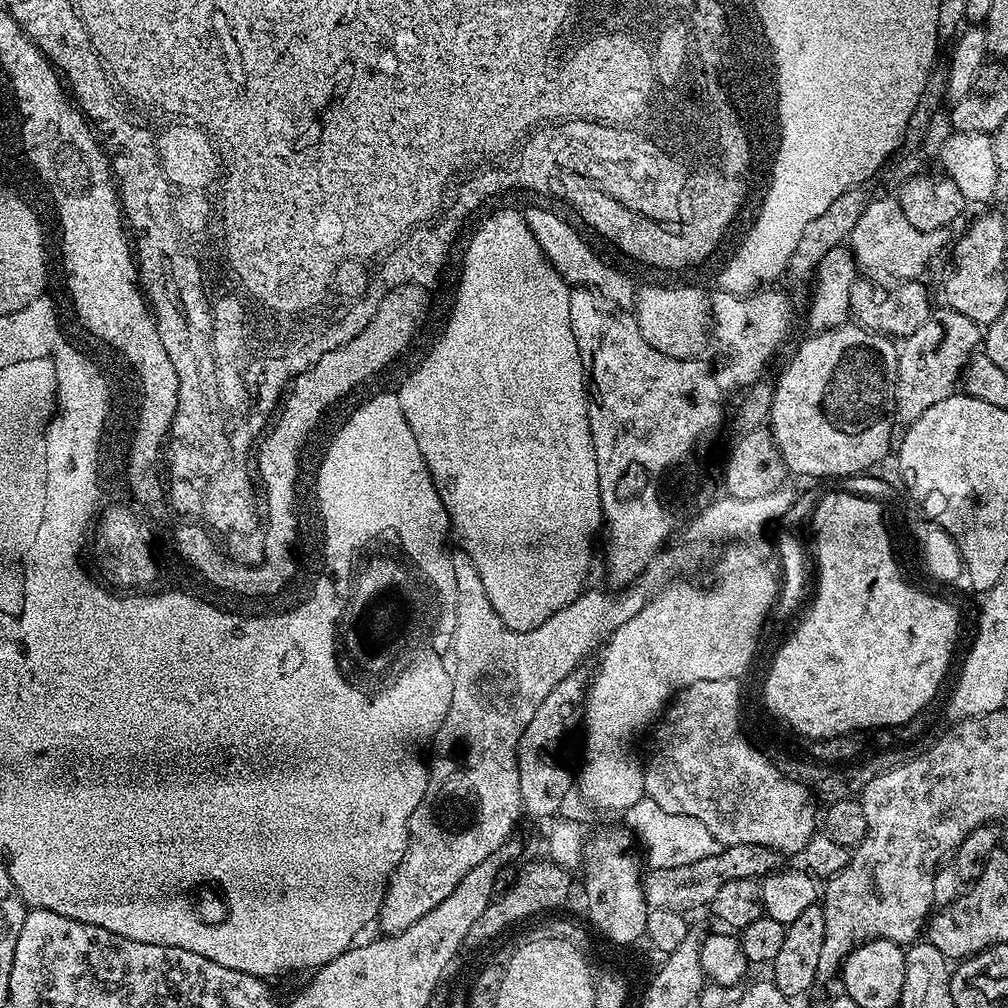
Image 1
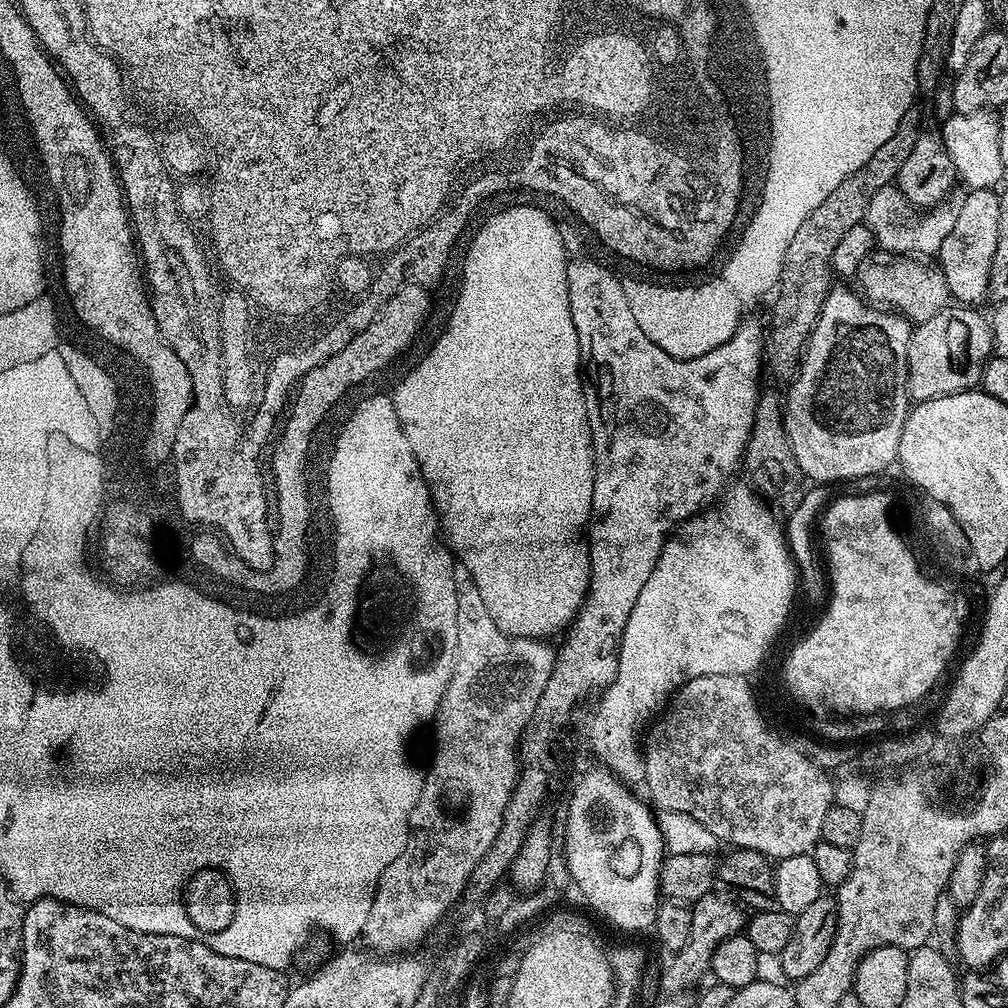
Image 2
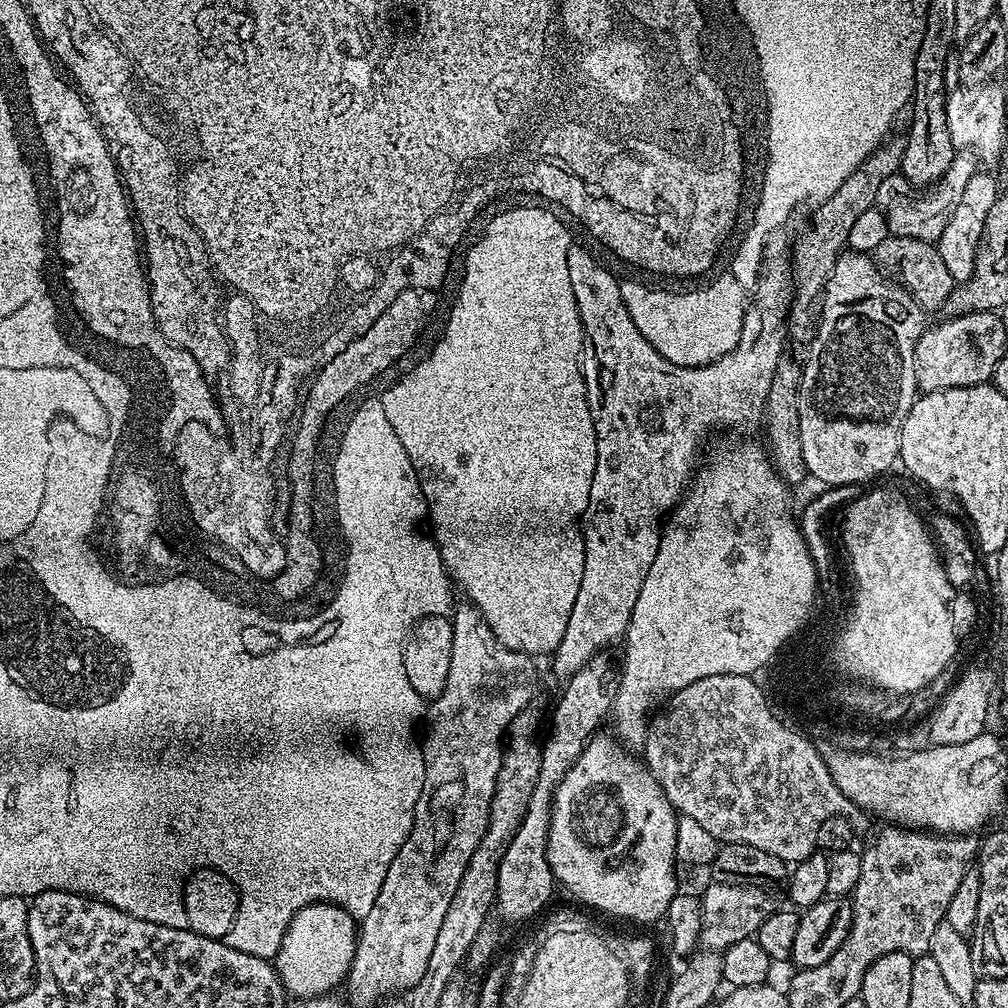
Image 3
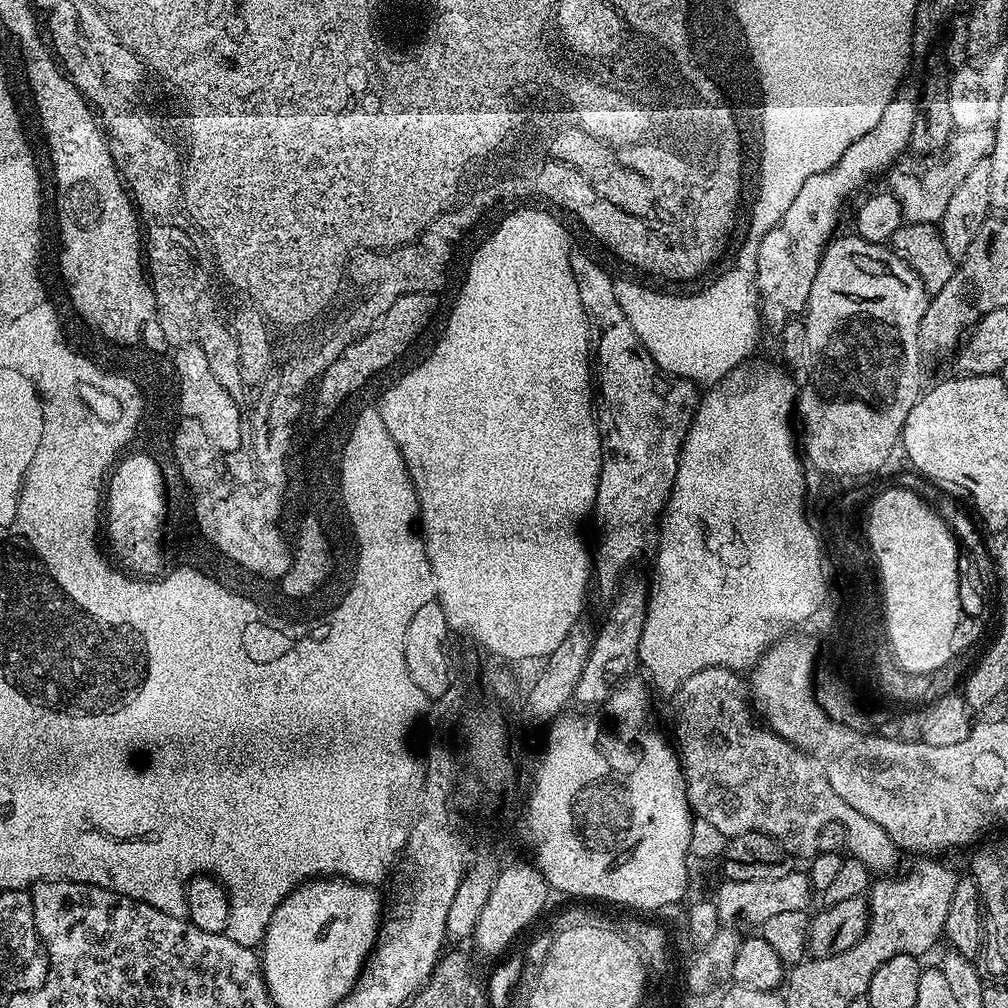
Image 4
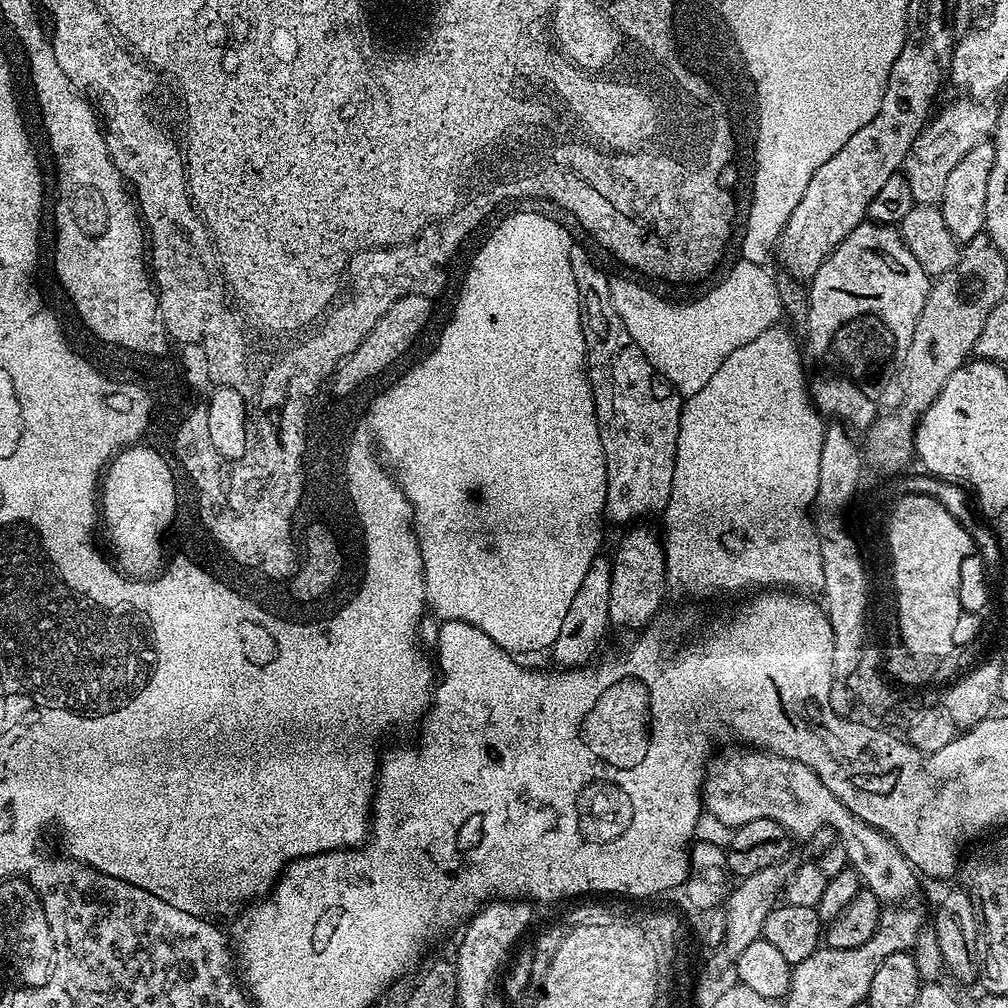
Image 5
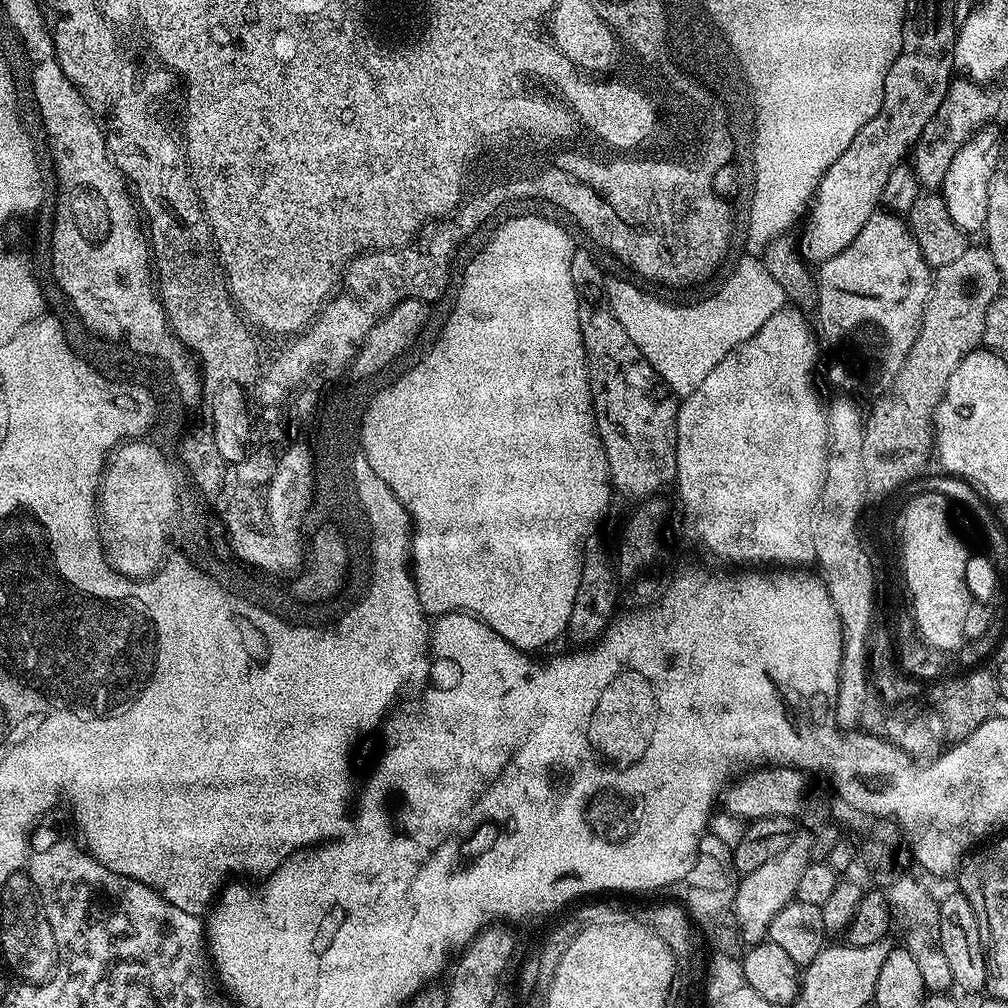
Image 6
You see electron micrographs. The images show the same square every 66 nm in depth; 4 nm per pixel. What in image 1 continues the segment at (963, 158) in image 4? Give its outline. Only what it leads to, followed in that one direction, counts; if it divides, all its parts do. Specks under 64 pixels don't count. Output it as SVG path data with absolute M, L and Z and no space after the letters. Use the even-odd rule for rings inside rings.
M884 196L881 200L869 199L865 212L855 223L850 237L852 259L861 273L880 284L891 285L893 282L912 282L924 272L924 267L943 250L947 249L948 228L939 228L923 232L907 221L902 214L899 199Z

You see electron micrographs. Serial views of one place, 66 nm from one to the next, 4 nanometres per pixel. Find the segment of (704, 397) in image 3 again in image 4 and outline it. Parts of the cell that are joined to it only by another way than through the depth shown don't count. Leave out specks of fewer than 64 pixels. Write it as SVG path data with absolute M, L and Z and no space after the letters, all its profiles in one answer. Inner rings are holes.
M896 95L870 134L862 134L862 138L858 138L858 142L854 142L830 170L814 174L802 182L802 190L794 194L794 202L790 202L775 232L764 240L761 248L761 257L767 264L760 277L762 292L759 306L765 325L781 326L792 317L799 317L807 309L810 286L814 286L814 274L818 274L824 249L837 231L836 223L840 220L844 199L854 195L875 176L883 177L903 157L900 155L909 151L915 113L915 95ZM574 250L570 254L570 270L574 274L574 282L578 282L582 310L588 319L594 411L602 446L602 470L594 505L596 532L600 535L596 548L594 544L594 584L608 598L617 591L622 580L620 575L643 554L648 531L651 528L653 531L670 498L680 461L680 447L684 445L688 427L692 425L692 415L696 413L698 388L691 380L669 376L656 365L654 358L650 358L646 346L642 346L638 334L634 334L634 326L630 326L626 314L622 314L622 306L616 297L617 288L609 269L596 263L587 251Z

